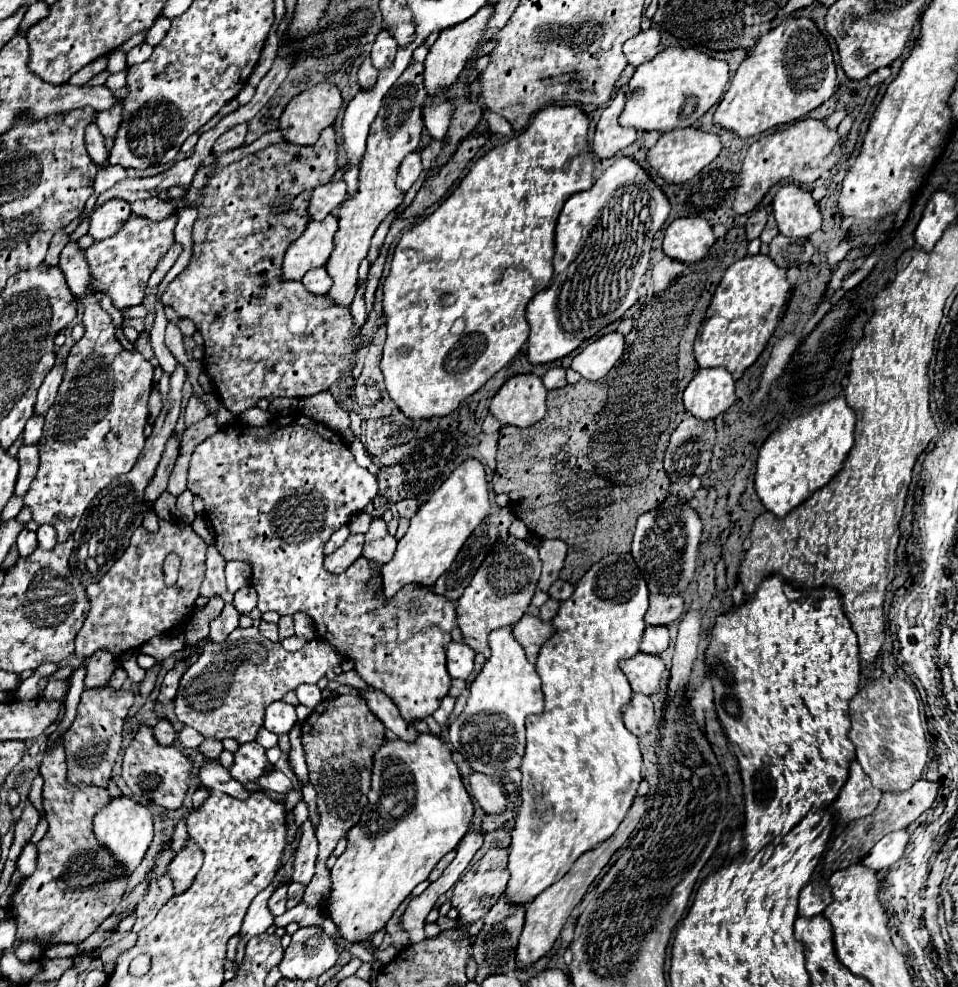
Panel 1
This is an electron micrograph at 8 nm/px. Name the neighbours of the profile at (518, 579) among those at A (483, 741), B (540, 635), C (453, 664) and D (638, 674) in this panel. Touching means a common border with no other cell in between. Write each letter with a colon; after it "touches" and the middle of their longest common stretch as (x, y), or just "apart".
A: touches (489, 636)
B: touches (519, 620)
C: touches (470, 647)
D: apart

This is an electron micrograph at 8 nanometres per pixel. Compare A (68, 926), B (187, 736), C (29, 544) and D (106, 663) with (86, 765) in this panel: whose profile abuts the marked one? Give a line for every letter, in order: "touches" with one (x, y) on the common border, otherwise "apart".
A: touches (66, 771)
B: apart
C: apart
D: touches (96, 687)

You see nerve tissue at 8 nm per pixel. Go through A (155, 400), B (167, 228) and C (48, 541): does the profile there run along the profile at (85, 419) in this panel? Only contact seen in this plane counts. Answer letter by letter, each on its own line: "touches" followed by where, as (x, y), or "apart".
A: touches (147, 405)
B: touches (90, 273)
C: touches (53, 527)

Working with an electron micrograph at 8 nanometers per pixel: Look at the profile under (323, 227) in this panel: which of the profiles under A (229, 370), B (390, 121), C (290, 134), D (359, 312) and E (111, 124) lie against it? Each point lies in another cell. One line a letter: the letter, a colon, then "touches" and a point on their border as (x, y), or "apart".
A: touches (284, 255)
B: touches (333, 238)
C: apart
D: apart
E: apart

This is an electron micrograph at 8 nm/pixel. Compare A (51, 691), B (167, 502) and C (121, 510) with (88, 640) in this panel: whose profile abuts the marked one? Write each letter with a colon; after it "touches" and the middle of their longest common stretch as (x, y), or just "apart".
A: apart
B: touches (167, 520)
C: touches (115, 560)

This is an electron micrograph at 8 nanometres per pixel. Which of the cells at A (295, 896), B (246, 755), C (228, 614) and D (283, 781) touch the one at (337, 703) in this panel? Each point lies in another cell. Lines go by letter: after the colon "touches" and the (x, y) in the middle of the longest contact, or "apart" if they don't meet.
A: touches (304, 892)
B: apart
C: apart
D: apart

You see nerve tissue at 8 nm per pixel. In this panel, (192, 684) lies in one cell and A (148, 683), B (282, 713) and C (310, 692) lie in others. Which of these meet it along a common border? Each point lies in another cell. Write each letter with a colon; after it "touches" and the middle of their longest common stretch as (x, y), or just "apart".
A: apart
B: touches (266, 709)
C: touches (303, 684)

